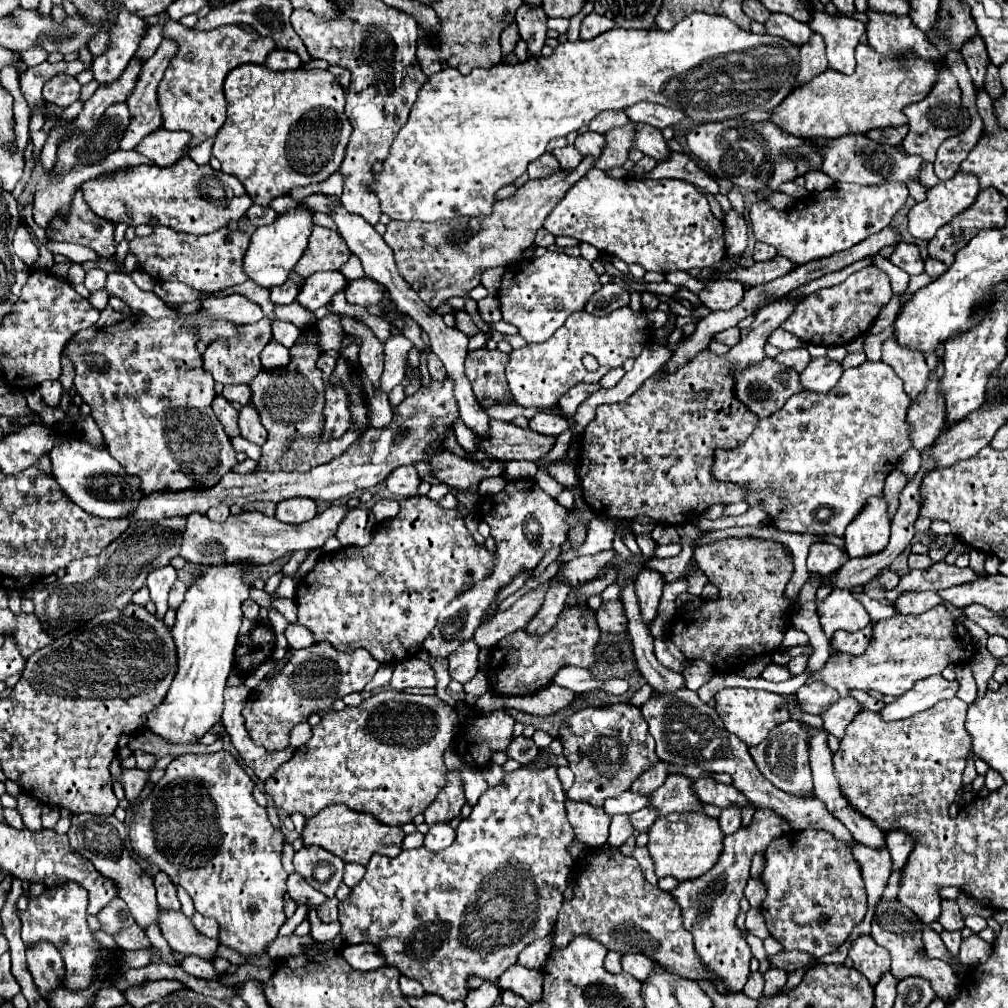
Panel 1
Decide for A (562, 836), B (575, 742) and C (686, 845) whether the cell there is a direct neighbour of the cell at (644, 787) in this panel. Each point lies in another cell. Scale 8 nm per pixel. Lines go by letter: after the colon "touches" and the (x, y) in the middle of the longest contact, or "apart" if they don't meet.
A: apart
B: touches (642, 773)
C: apart

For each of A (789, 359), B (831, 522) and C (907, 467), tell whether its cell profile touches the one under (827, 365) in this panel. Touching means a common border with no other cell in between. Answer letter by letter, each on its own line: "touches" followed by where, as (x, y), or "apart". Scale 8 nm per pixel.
A: touches (806, 366)
B: touches (828, 390)
C: apart

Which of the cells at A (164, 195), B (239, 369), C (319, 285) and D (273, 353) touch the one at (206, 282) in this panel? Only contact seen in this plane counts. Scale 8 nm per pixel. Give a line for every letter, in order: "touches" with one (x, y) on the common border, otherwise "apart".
A: touches (189, 233)
B: apart
C: apart
D: apart

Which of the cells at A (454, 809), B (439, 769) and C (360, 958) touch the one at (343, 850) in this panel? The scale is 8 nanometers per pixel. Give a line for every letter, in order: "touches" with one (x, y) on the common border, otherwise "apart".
A: apart
B: touches (356, 811)
C: apart

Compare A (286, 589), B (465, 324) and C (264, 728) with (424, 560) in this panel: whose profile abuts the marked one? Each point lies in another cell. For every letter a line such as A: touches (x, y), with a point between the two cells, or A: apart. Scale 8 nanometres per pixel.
A: touches (296, 589)
B: apart
C: touches (351, 651)

